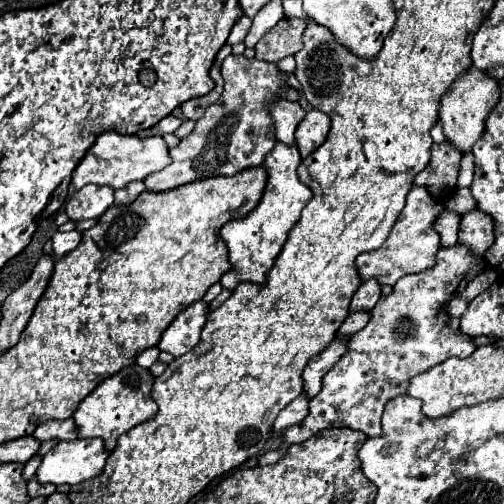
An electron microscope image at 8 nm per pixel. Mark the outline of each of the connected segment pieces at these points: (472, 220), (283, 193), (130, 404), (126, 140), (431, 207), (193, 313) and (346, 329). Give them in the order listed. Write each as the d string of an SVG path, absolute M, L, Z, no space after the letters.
M472 210L462 216L460 220L460 232L458 242L464 244L470 254L484 260L486 250L494 242L494 222L488 214L482 214L480 210Z
M276 140L274 148L266 154L266 160L262 164L268 172L268 182L258 206L252 212L248 212L244 218L230 220L226 222L226 226L220 228L220 236L228 246L228 260L232 264L232 268L220 280L222 288L234 290L236 284L244 280L256 282L256 284L266 282L266 272L270 270L276 256L280 254L290 228L300 220L304 206L312 198L310 188L304 186L304 182L300 182L296 174L296 168L300 162L302 158L300 158L300 152L296 150L296 144L284 146L284 142Z
M132 364L118 374L106 378L100 382L80 404L74 412L76 426L80 428L80 438L102 438L106 444L106 450L114 450L116 442L122 434L132 430L136 424L142 424L158 414L158 406L150 396L154 376L150 370Z
M104 132L98 136L92 150L86 152L86 156L80 160L80 164L74 168L72 184L74 188L82 188L86 184L106 184L112 188L124 188L128 182L144 180L148 174L154 174L170 164L170 148L166 146L164 138L152 136L146 140L140 140L138 136L122 136L118 132Z
M414 186L406 198L406 206L400 212L394 228L390 230L386 242L382 248L374 252L364 252L356 258L356 266L360 270L360 278L376 278L380 284L390 284L394 286L396 280L400 280L406 274L422 272L428 266L434 266L436 252L440 250L440 234L434 230L434 222L442 212L442 204L428 194L422 186Z
M198 300L198 302L190 304L164 330L164 334L158 342L158 348L162 352L170 352L174 358L186 354L188 350L192 350L198 344L200 332L206 324L206 316L208 316L208 302Z
M358 310L358 312L350 312L348 318L342 322L340 330L338 330L338 336L352 336L354 332L358 332L370 318L370 312L368 310Z

